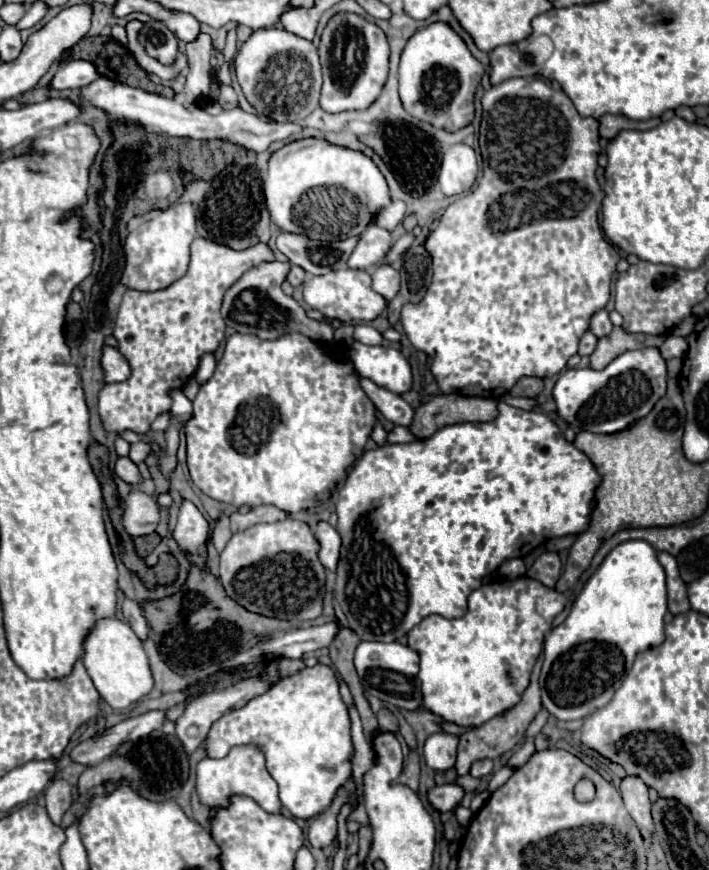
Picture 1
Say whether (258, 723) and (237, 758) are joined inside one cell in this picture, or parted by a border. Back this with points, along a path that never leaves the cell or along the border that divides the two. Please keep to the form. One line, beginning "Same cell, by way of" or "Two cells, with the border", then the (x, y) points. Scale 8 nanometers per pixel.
Two cells, with the border (207, 757), (221, 759), (227, 756), (231, 748), (235, 746), (257, 746), (265, 757), (265, 766), (269, 774), (278, 784), (278, 795), (283, 810)

